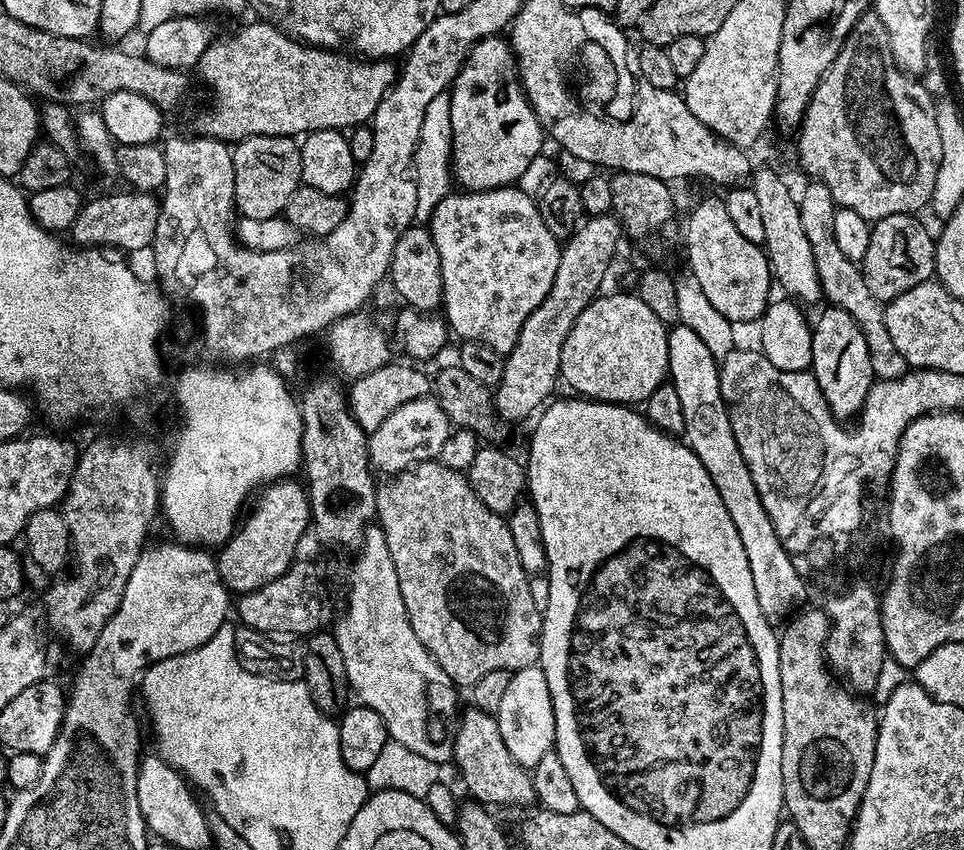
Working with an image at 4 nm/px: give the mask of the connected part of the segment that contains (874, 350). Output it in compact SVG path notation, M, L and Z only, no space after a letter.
M808 182L804 193L799 193L800 217L802 230L806 230L806 239L810 242L810 250L814 252L814 266L820 279L820 291L823 299L831 307L846 310L854 322L862 330L866 338L866 350L870 350L870 366L876 380L898 380L909 371L906 358L894 346L884 321L884 304L870 294L869 287L863 281L861 265L857 261L846 258L842 250L838 250L838 242L834 239L834 214L837 204L832 200L830 190L819 182Z

